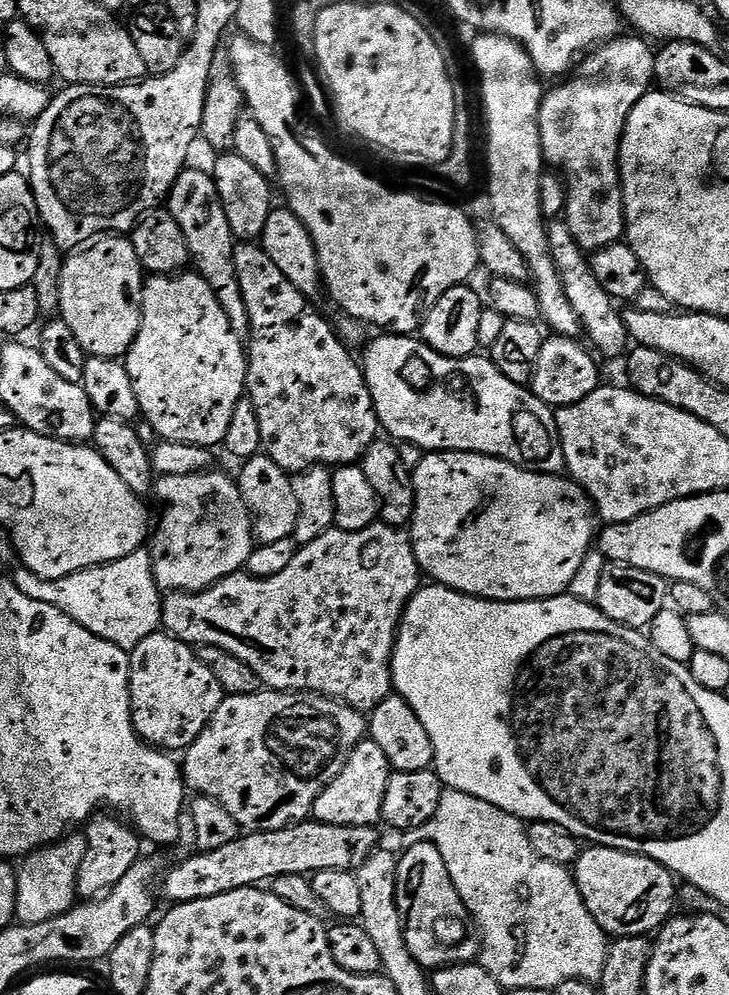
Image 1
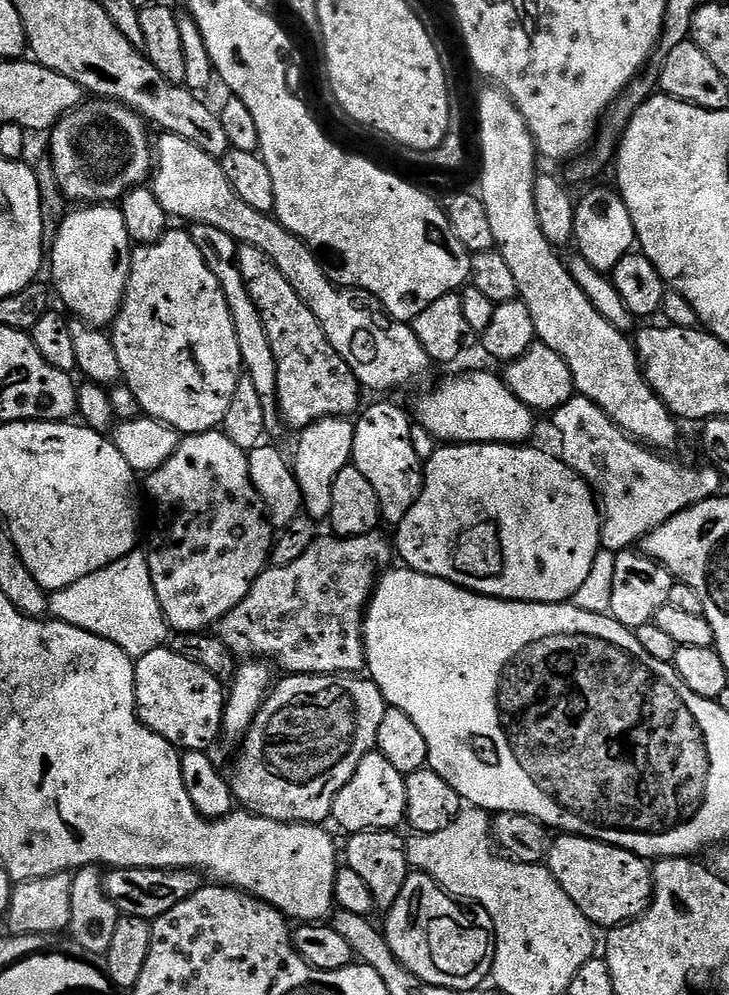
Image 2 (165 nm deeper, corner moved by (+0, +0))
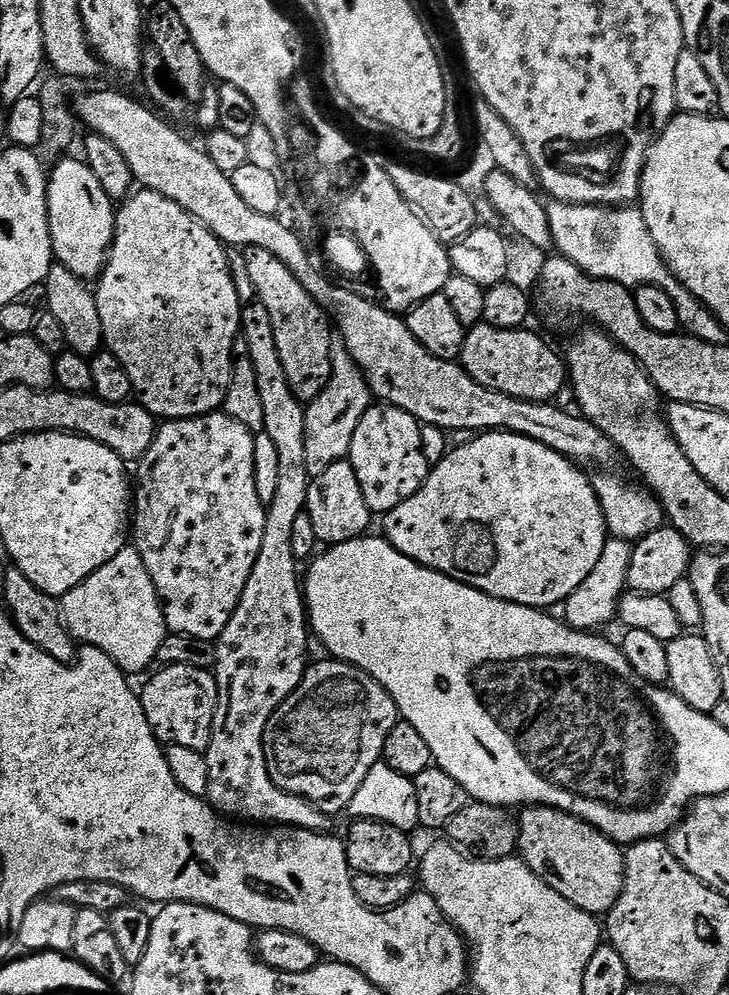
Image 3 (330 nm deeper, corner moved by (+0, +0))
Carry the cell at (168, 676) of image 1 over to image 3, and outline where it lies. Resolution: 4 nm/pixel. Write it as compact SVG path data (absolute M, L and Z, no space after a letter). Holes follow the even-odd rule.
M170 664L161 667L159 671L138 692L142 710L146 710L146 722L150 722L161 745L186 746L190 750L207 753L218 706L215 675L207 668L195 668L185 664Z

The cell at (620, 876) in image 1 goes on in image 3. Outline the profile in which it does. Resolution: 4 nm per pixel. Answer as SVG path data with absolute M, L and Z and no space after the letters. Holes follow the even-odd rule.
M534 804L519 813L520 846L519 859L558 890L566 902L578 906L578 910L603 917L618 902L624 885L625 849L569 812L551 808L545 804Z

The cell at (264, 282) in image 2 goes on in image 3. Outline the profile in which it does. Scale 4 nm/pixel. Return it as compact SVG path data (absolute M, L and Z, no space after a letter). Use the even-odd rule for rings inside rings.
M246 248L243 254L250 282L254 282L256 297L262 306L266 306L270 323L274 325L274 342L278 345L278 358L282 358L282 370L286 370L286 382L290 382L290 390L294 390L301 402L311 402L322 394L322 390L326 390L330 382L334 332L329 317L318 301L310 298L302 282L298 282L298 278L286 270L286 262L274 258L270 250Z

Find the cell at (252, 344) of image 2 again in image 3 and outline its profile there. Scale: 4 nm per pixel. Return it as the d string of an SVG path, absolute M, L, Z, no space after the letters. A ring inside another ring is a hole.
M229 251L228 265L242 305L240 310L242 339L248 347L247 356L252 359L254 374L258 378L258 394L262 397L266 417L263 435L269 436L278 449L278 491L274 494L274 502L266 506L266 534L262 534L262 550L258 550L258 562L254 562L254 570L250 570L246 590L242 590L242 598L230 622L226 622L226 630L222 630L219 640L215 641L214 675L218 686L218 706L214 714L210 746L206 753L210 770L210 786L206 799L217 812L240 822L328 832L329 817L323 810L314 807L302 796L295 796L282 790L273 782L264 753L264 731L274 710L278 710L278 706L282 706L282 702L286 702L286 698L294 694L310 663L310 657L308 657L310 625L302 591L302 576L301 573L296 573L298 561L293 545L294 521L298 518L298 514L305 512L308 507L310 473L306 466L305 405L296 397L294 390L290 390L290 382L286 382L286 370L282 370L282 358L278 358L278 345L274 342L274 325L270 323L270 314L266 311L266 306L262 306L262 302L256 297L254 282L250 282L250 273L246 270L243 251Z

